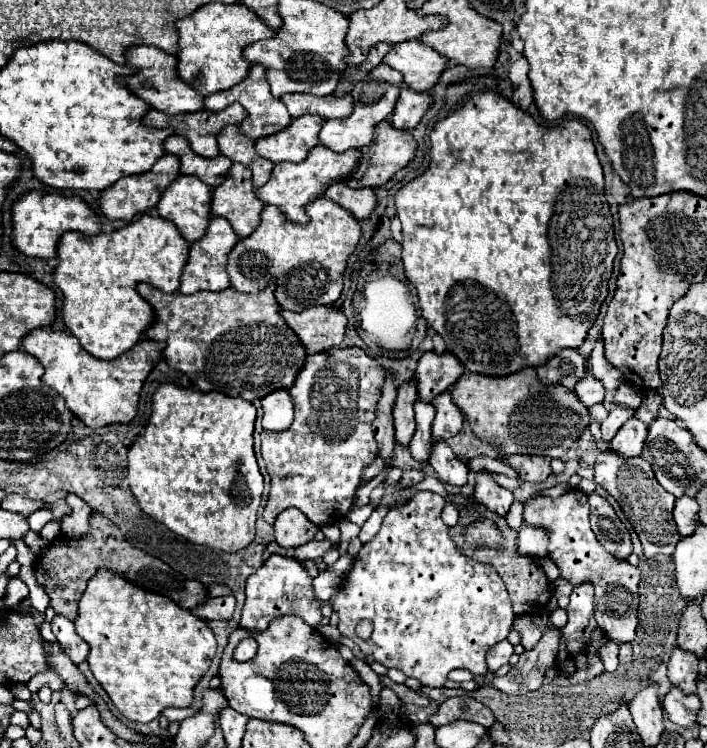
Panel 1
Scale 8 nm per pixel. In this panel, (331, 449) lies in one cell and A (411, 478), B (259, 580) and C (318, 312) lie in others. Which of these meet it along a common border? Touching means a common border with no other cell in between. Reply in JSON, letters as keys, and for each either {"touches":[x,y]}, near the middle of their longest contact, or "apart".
{"A":"apart","B":"apart","C":{"touches":[323,351]}}

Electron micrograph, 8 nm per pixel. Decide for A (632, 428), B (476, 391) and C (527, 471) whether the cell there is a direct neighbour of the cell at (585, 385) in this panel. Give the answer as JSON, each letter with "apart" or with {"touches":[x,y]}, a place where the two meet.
{"A":"apart","B":{"touches":[581,400]},"C":"apart"}

